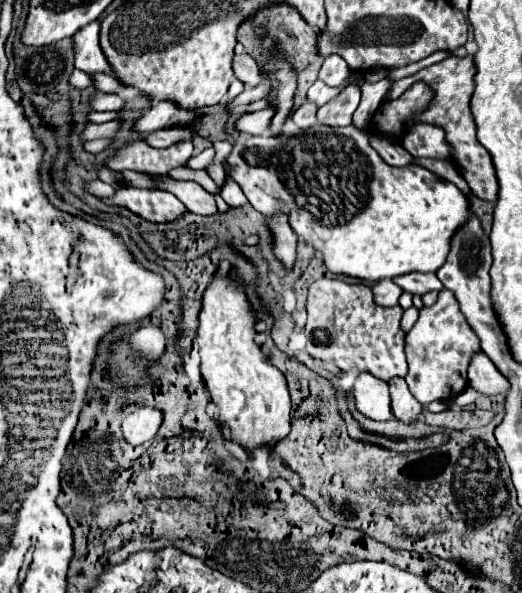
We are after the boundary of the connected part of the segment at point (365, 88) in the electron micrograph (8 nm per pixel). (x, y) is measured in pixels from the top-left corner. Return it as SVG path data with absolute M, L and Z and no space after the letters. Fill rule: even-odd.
M360 76L352 80L351 84L360 84L360 88L362 88L362 102L358 106L358 116L354 116L352 124L358 126L358 128L366 128L370 118L372 118L372 114L378 110L380 102L386 96L386 92L388 92L392 82L390 80L380 80L370 84L363 76Z

